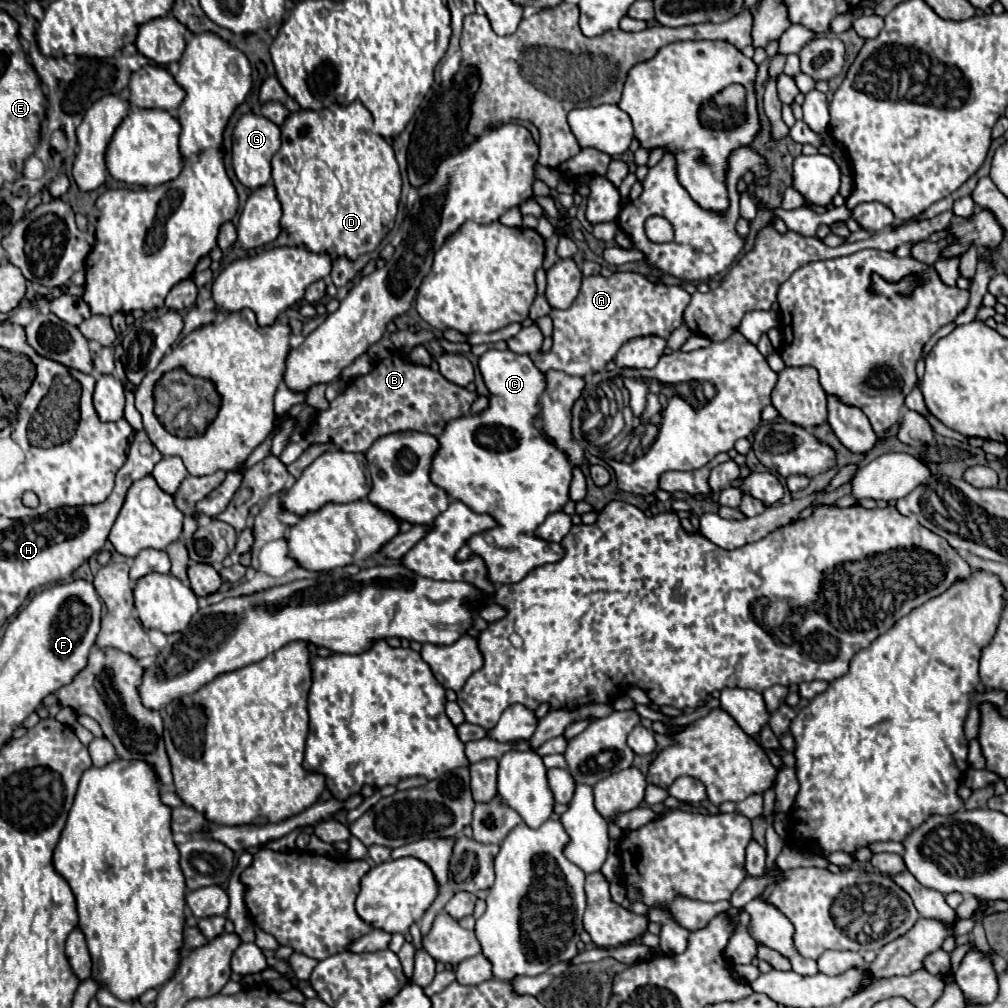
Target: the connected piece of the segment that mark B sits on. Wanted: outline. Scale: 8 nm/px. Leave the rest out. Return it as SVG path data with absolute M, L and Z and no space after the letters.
M390 355L376 361L370 373L356 377L334 401L330 401L330 407L316 415L314 425L302 437L302 441L286 445L280 461L290 465L308 447L318 443L332 443L340 451L366 453L376 439L398 431L422 431L440 437L450 421L470 413L470 405L476 399L476 391L452 385L438 371L414 365L402 355Z

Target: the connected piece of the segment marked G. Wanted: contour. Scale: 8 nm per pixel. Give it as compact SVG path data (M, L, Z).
M256 113L242 115L232 135L232 163L238 181L250 189L258 189L266 185L272 179L270 161L278 149L280 149L280 129L272 121Z

